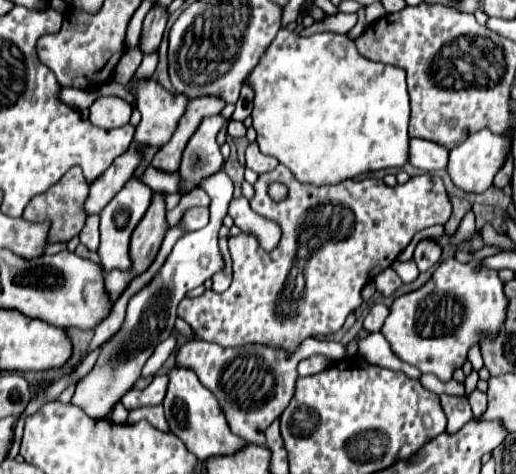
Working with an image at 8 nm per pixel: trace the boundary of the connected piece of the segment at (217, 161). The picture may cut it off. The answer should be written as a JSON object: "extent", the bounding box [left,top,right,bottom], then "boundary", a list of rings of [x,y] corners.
{"extent":[179,116,228,194],"boundary":[[[223,116],[205,118],[197,134],[193,134],[193,138],[189,140],[179,168],[181,178],[185,180],[181,194],[197,188],[201,178],[215,174],[217,170],[223,168],[223,156],[219,152],[219,144],[215,142],[215,136],[227,122],[228,119]]]}

